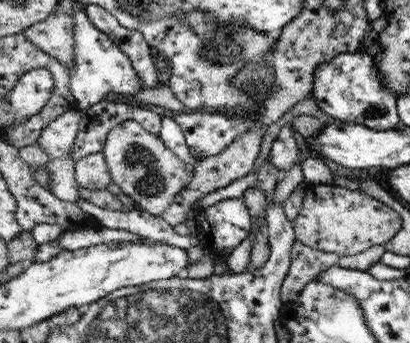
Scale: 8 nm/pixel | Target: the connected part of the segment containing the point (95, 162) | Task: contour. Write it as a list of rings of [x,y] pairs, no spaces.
[[[102,151],[88,154],[75,162],[74,180],[86,189],[106,188],[113,182],[112,175]]]

